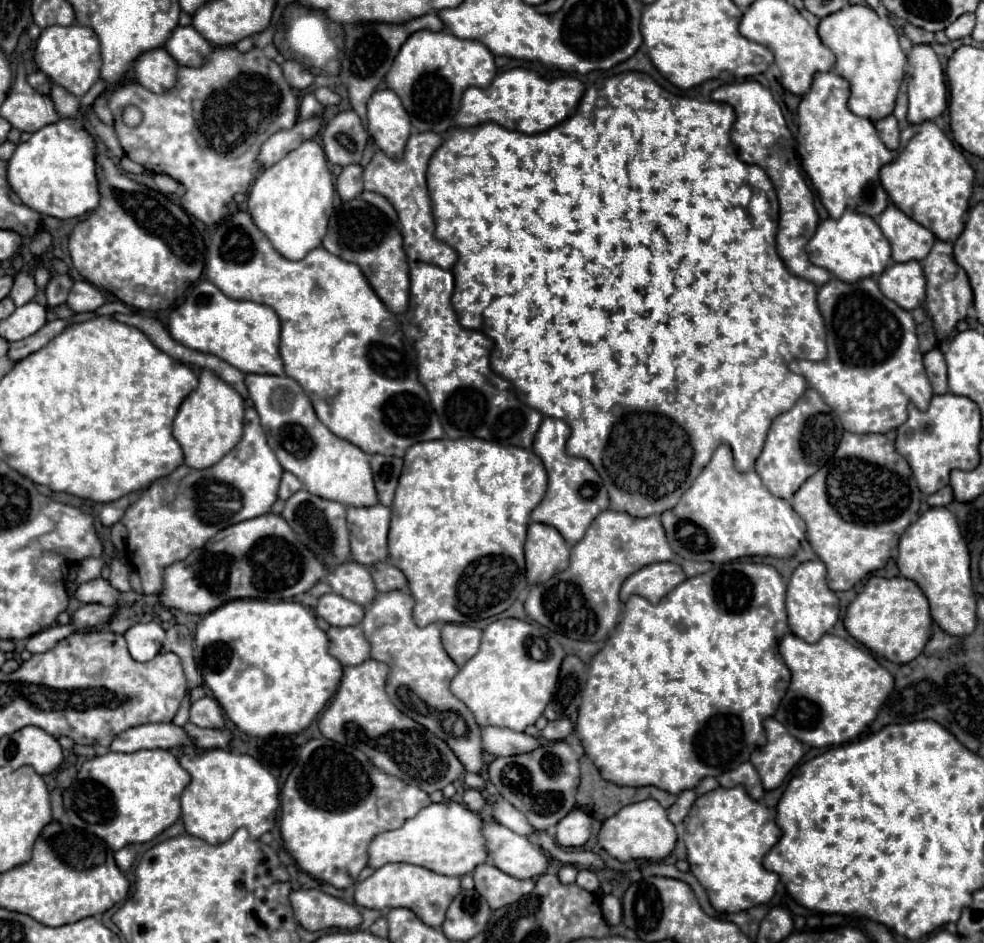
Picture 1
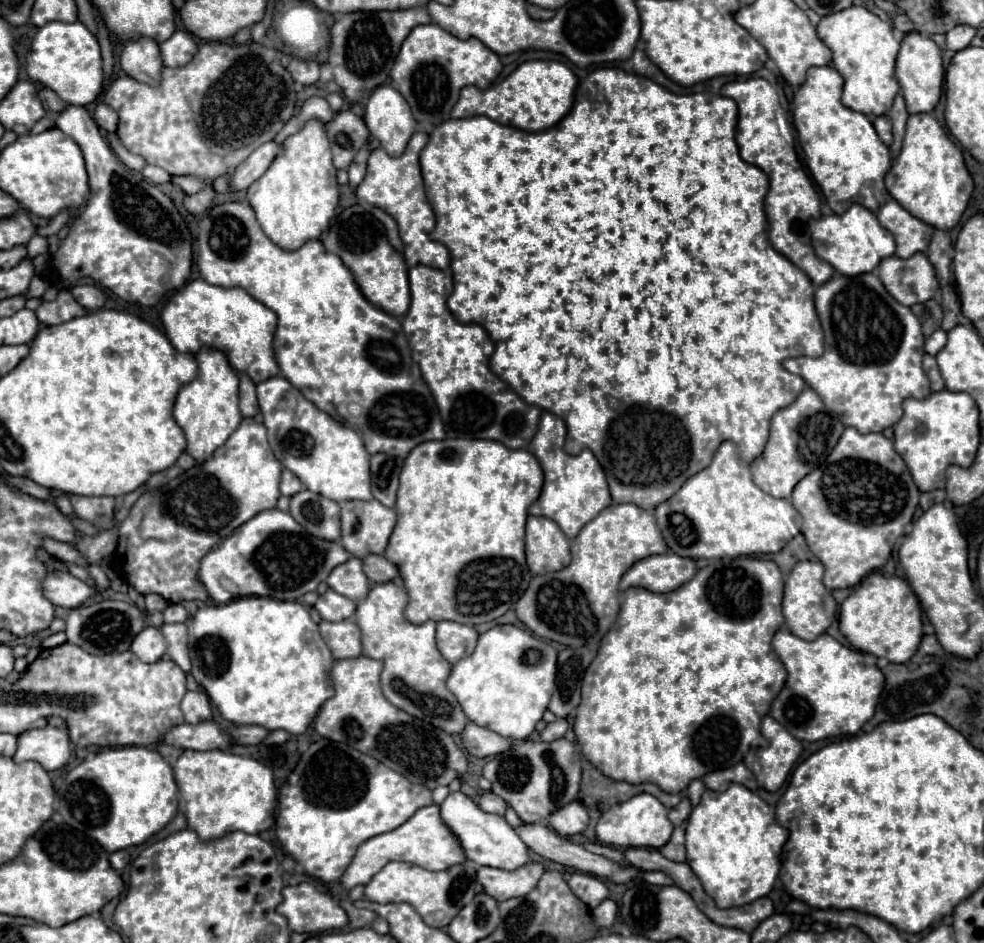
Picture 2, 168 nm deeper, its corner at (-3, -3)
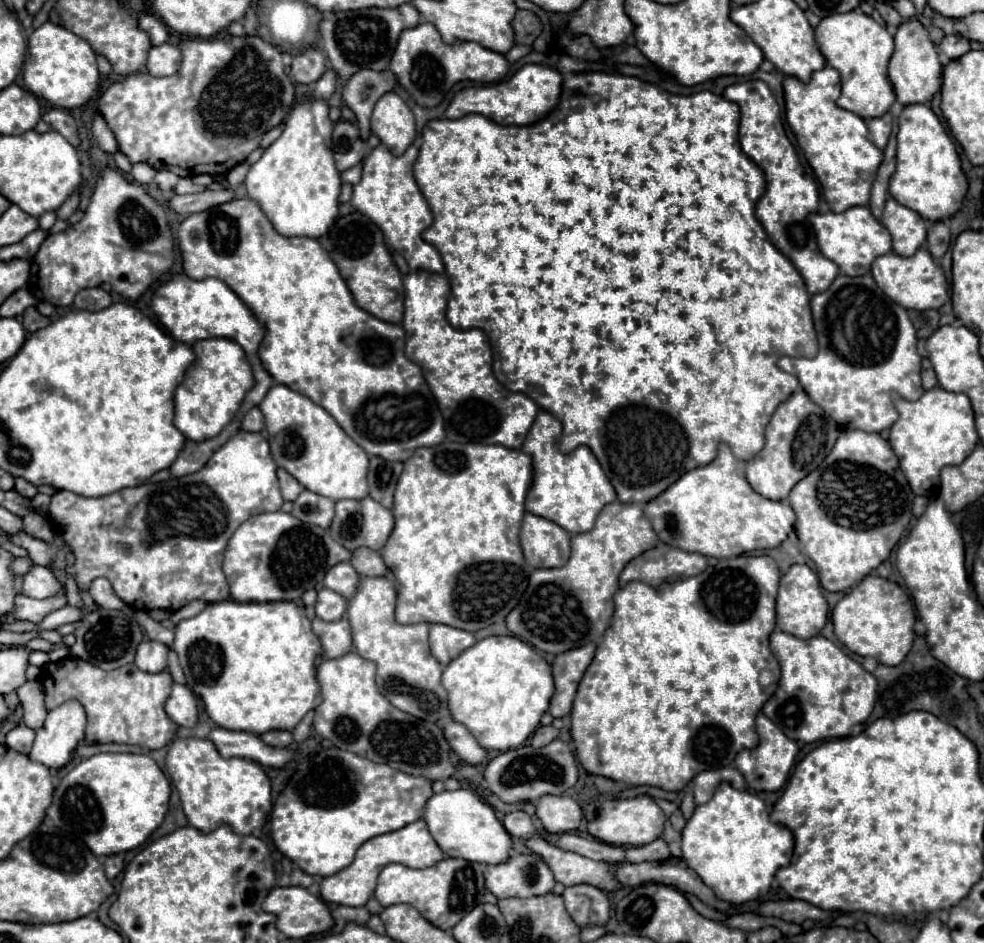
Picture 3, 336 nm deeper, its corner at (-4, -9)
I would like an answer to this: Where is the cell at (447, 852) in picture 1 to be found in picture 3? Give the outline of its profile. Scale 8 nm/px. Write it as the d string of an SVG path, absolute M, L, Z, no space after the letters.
M421 818L417 822L407 824L401 830L389 832L389 834L381 834L375 836L371 840L367 840L355 854L355 860L343 868L341 872L323 878L321 882L321 896L325 902L329 904L343 904L343 906L365 906L365 902L373 896L375 890L375 882L379 872L387 866L387 864L407 864L407 868L431 868L431 864L439 864L439 860L443 860L445 854L441 852L441 848L435 844L427 822Z

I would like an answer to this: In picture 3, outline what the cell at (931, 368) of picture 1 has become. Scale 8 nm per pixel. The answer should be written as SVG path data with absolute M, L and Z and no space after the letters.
M923 358L923 368L921 368L921 378L923 378L923 388L925 390L933 390L939 382L937 382L937 376L935 376L935 370L931 366L931 362L927 358Z

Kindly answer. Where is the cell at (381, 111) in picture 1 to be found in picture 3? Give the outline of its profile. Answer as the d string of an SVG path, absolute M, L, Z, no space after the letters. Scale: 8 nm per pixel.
M387 92L375 104L371 130L395 154L401 156L415 138L415 118L411 108L395 92Z

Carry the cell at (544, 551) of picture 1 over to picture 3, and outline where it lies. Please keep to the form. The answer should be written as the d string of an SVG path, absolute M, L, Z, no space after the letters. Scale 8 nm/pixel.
M527 512L519 538L525 560L531 568L561 568L569 560L569 532L547 518Z

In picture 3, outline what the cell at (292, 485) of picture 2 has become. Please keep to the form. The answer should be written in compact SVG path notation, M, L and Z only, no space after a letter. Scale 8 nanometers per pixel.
M283 468L277 470L277 476L279 476L279 486L281 486L283 500L291 500L293 502L303 492L303 486L289 472L285 472Z

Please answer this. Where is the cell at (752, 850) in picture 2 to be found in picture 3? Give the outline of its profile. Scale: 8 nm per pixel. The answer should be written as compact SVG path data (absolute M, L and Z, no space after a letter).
M719 784L715 796L695 808L683 828L683 860L699 878L729 904L761 900L775 878L775 872L791 862L793 836L789 828L773 824L765 802L747 792L735 790L731 784Z

